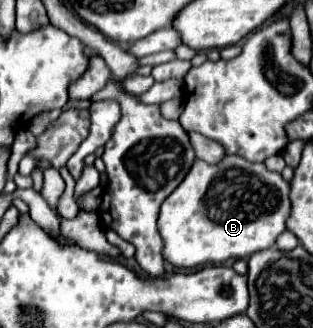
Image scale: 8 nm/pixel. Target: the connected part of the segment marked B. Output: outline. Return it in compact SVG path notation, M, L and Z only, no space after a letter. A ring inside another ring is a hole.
M226 155L216 165L196 159L184 181L160 207L158 231L164 239L164 259L176 267L248 259L252 253L276 245L290 213L288 181L264 163L252 163L240 155Z

